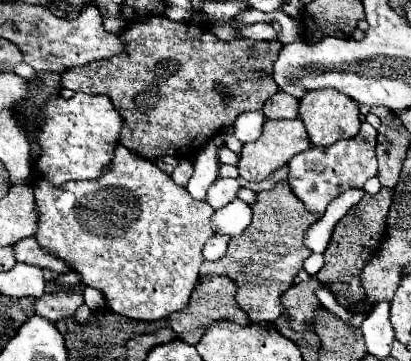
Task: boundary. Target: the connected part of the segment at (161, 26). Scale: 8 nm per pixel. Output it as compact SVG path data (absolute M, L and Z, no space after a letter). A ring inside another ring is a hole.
M149 17L145 21L139 21L139 23L133 23L129 25L123 33L121 33L121 43L125 43L125 51L121 51L121 55L113 55L113 59L101 59L101 63L89 63L85 67L75 67L73 71L65 71L61 75L61 87L65 89L71 89L71 91L81 91L81 93L87 93L87 95L107 95L113 103L113 107L117 107L117 113L123 117L123 129L121 129L121 137L119 137L119 143L123 147L127 147L129 151L135 151L139 153L141 157L145 159L157 159L157 157L163 157L163 155L171 155L171 157L177 157L177 159L189 159L193 155L197 155L197 151L201 151L201 147L205 145L205 141L211 139L211 135L215 135L217 131L221 131L221 127L227 127L237 115L245 113L245 111L255 111L255 109L261 109L263 103L275 95L279 91L279 87L275 85L273 77L271 77L271 71L273 71L273 63L277 61L277 55L281 51L281 43L279 41L253 41L253 39L233 39L233 41L221 41L217 39L209 29L207 25L189 25L189 23L173 23L165 17ZM215 81L221 81L229 93L231 93L231 105L225 105L223 97L213 89L213 83Z

